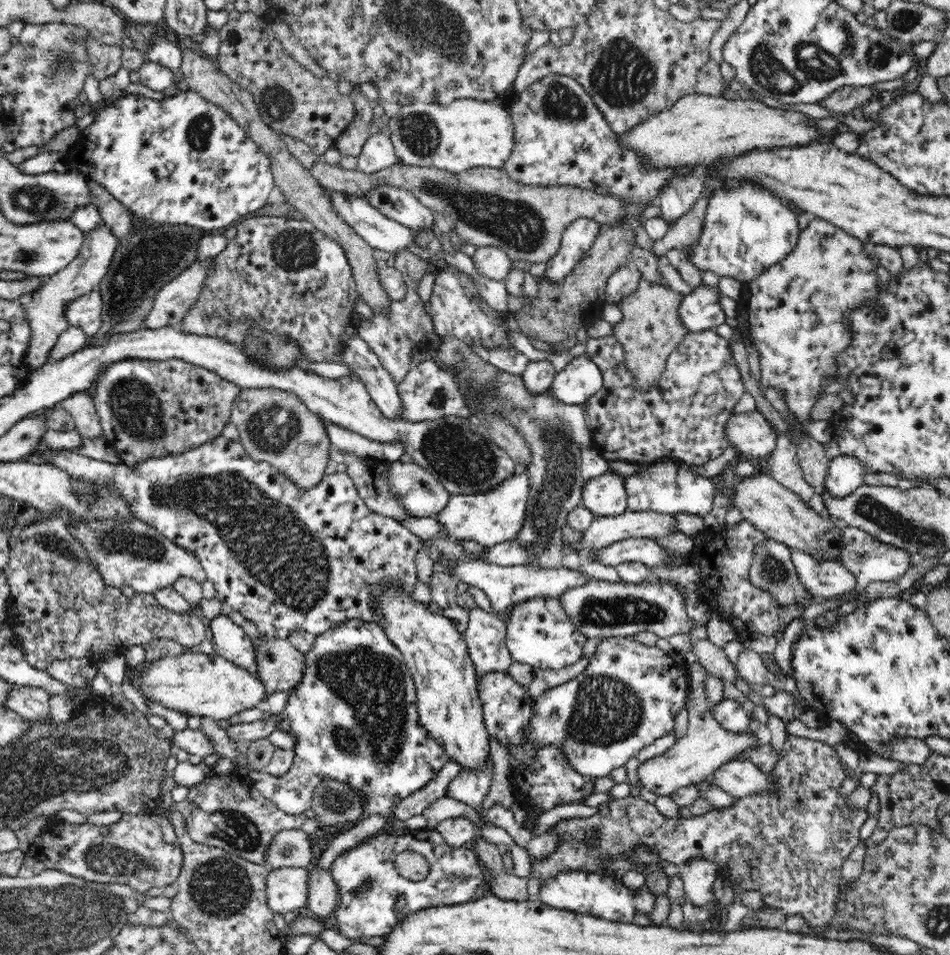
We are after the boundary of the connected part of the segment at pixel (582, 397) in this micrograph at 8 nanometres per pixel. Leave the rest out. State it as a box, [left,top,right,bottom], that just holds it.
[551,353,602,406]

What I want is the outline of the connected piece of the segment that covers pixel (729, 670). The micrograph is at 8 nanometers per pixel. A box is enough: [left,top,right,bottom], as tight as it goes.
[692,638,742,683]

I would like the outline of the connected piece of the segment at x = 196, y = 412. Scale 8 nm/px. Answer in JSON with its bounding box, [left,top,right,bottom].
[92,358,242,466]

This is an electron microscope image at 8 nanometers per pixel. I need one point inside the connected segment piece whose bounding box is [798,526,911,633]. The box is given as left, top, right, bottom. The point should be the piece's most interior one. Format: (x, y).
(869, 560)

